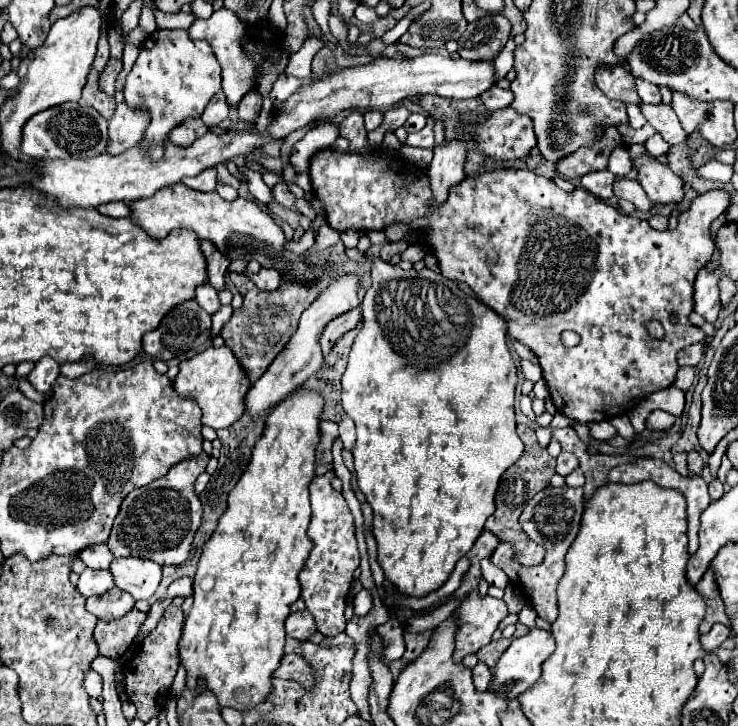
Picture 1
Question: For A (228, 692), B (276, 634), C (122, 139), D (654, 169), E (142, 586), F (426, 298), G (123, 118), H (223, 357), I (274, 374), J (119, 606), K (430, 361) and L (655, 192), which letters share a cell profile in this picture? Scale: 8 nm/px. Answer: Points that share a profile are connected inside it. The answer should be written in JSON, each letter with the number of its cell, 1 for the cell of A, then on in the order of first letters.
{"A":1,"B":1,"C":2,"D":3,"E":4,"F":5,"G":2,"H":6,"I":7,"J":8,"K":5,"L":3}

